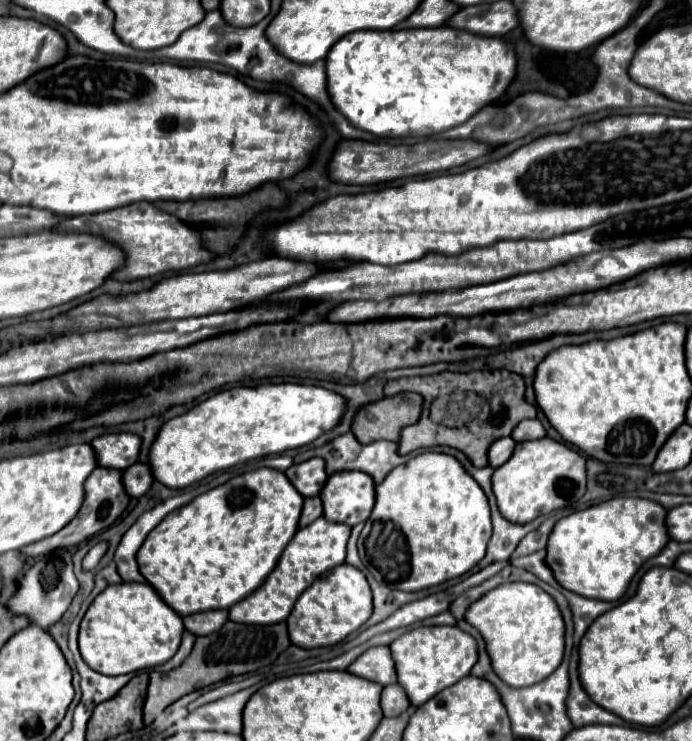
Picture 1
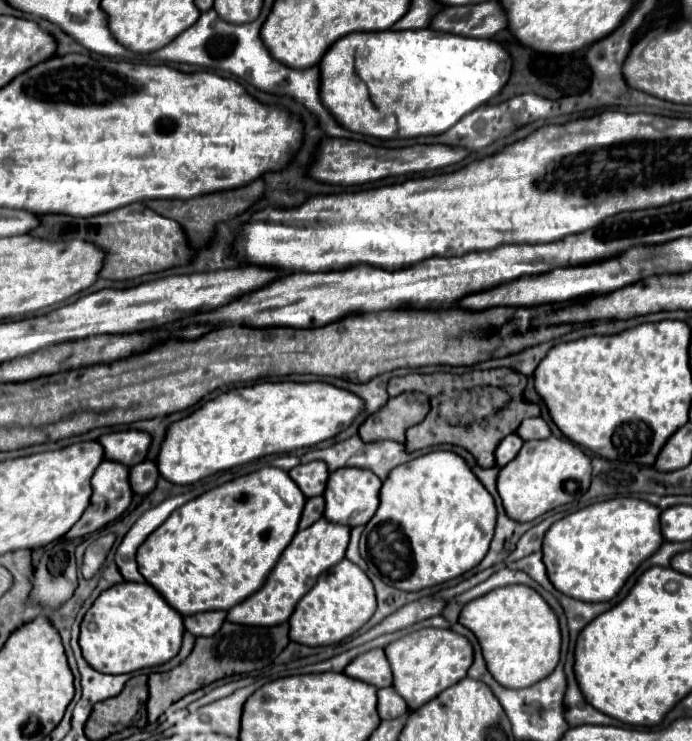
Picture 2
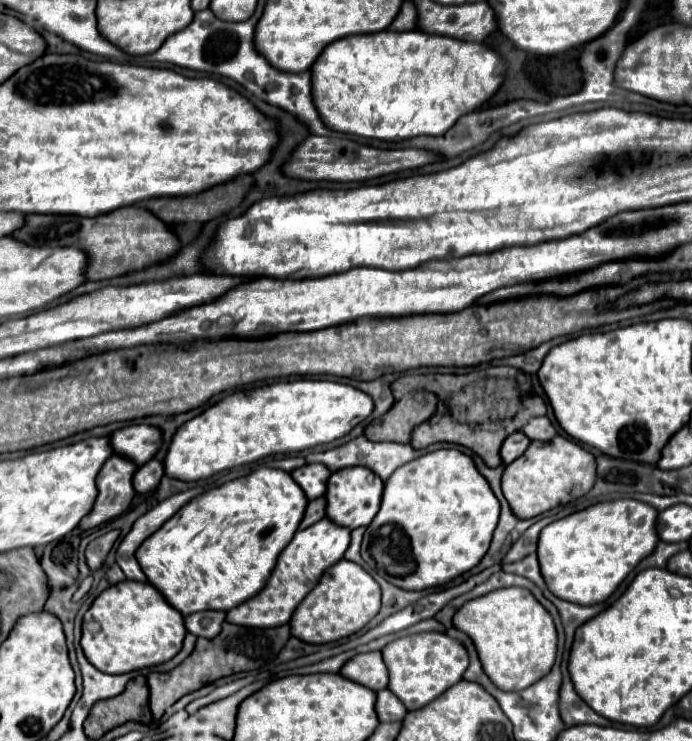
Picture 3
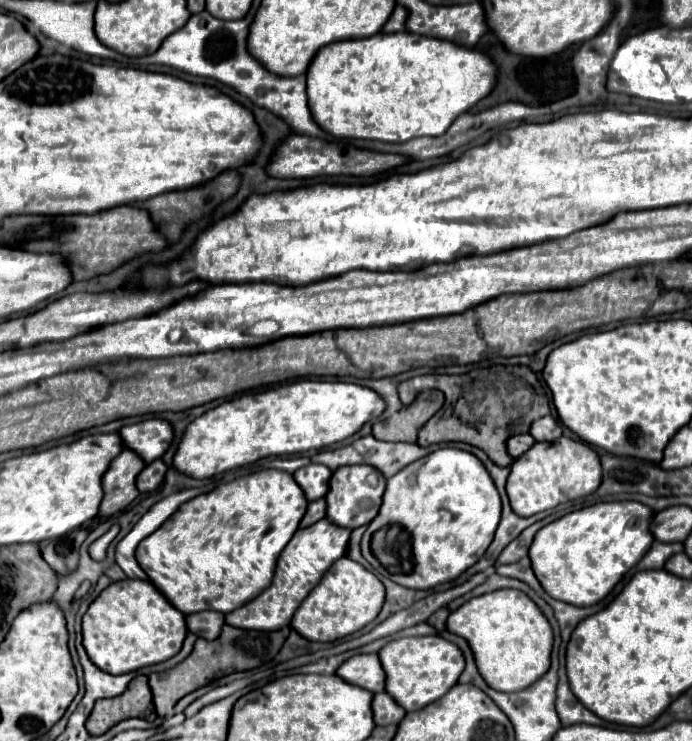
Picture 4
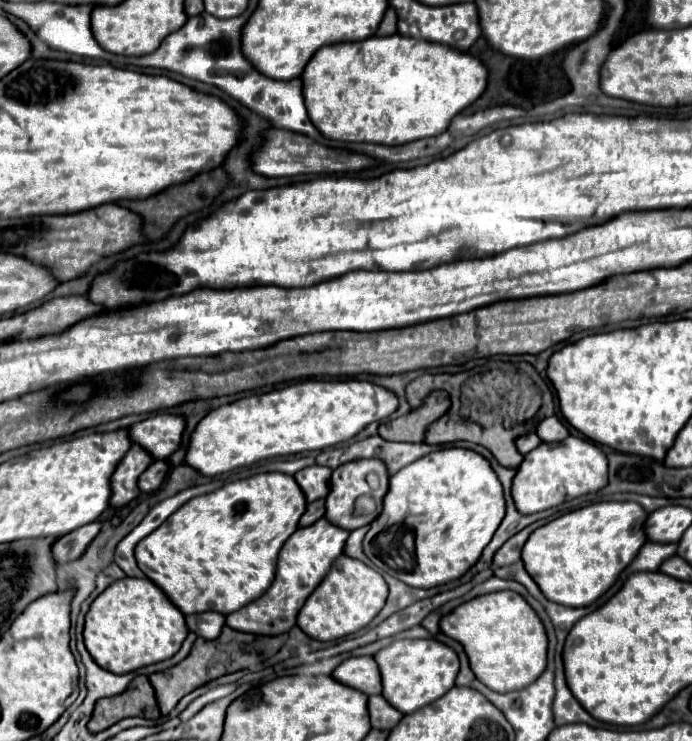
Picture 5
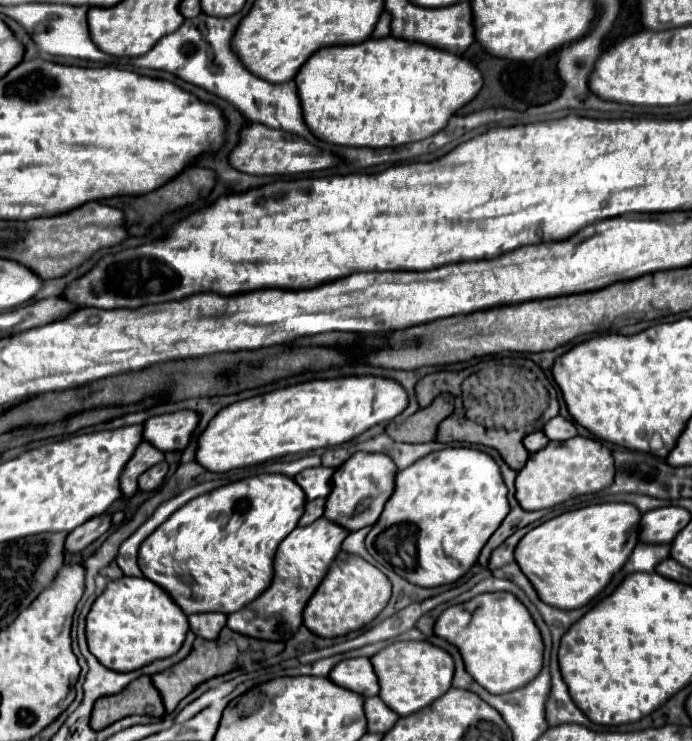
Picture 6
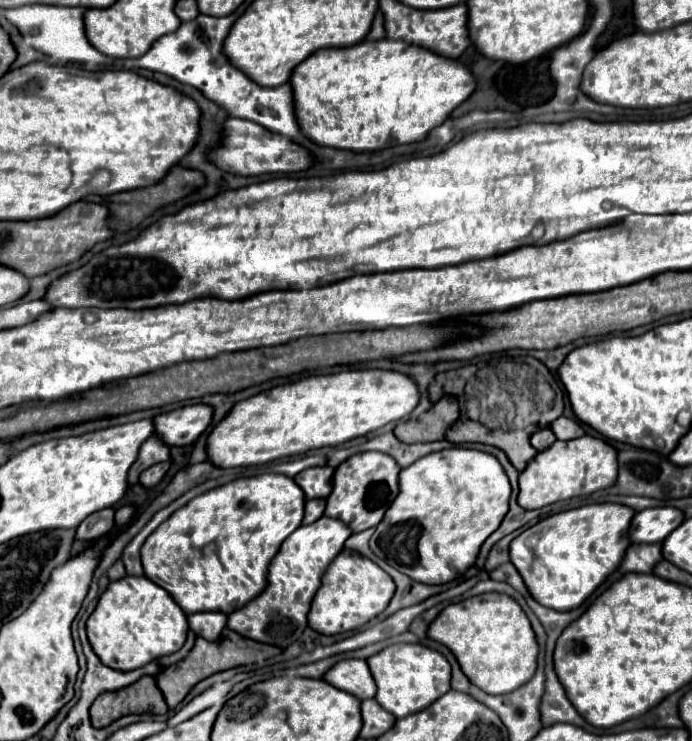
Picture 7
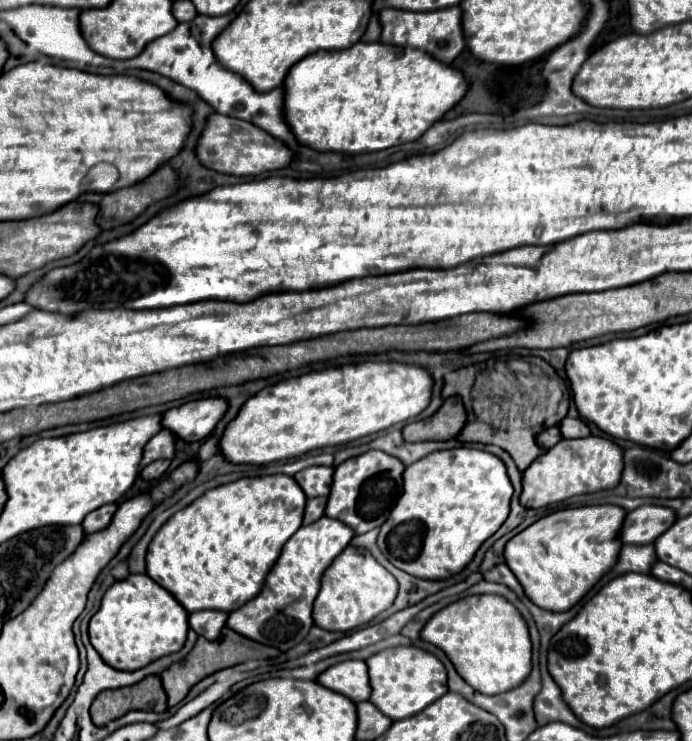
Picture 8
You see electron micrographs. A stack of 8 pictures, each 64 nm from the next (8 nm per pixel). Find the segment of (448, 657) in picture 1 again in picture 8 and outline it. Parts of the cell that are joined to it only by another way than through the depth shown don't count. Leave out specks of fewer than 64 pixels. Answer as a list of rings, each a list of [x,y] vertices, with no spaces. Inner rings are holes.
[[[396,646],[386,648],[366,660],[370,684],[372,684],[372,704],[392,720],[402,720],[418,714],[434,700],[448,692],[448,676],[444,664],[430,652],[416,646]]]

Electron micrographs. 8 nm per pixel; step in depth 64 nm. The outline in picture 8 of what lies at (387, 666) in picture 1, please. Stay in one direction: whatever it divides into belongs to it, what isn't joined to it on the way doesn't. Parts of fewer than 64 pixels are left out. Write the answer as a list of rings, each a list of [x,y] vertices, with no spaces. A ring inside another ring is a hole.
[[[344,660],[340,664],[334,664],[318,676],[318,682],[348,696],[354,702],[368,700],[372,694],[364,660]]]

